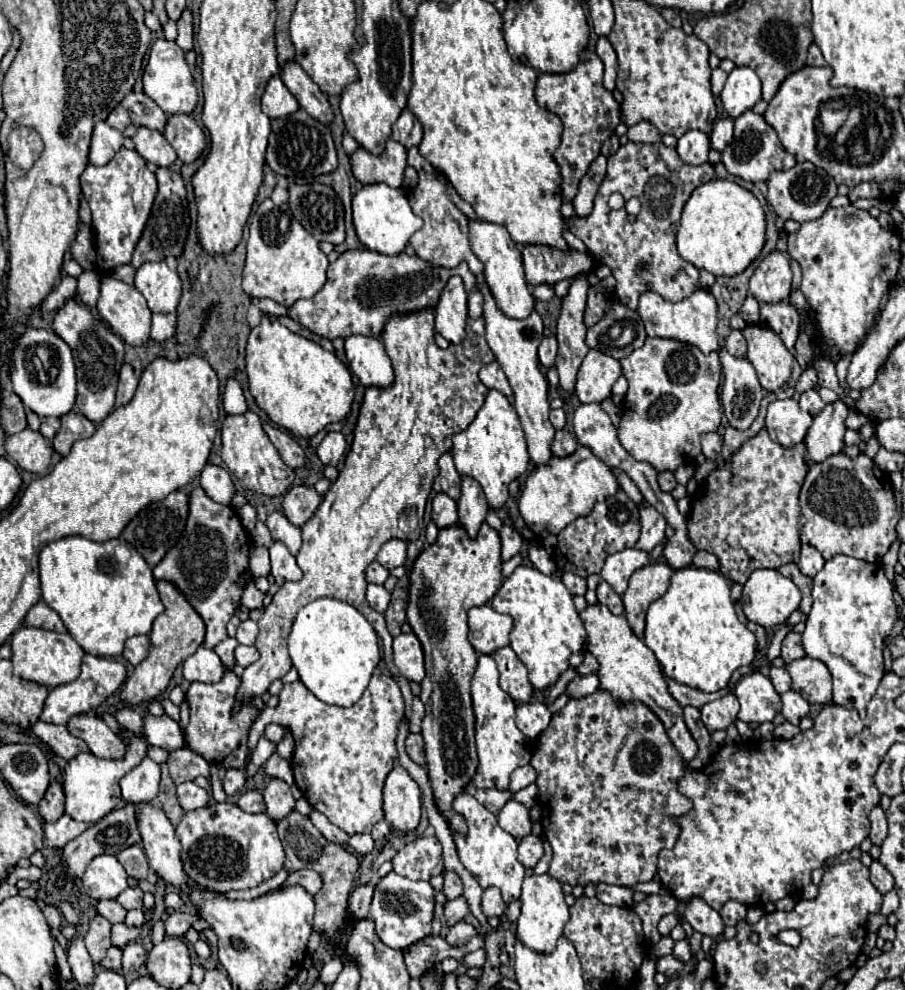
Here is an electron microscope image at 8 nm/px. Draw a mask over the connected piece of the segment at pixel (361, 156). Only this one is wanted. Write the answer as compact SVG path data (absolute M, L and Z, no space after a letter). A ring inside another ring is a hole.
M388 139L386 151L382 157L368 153L366 149L356 149L352 155L352 171L354 177L366 183L386 183L390 187L400 187L404 181L406 169L406 147Z

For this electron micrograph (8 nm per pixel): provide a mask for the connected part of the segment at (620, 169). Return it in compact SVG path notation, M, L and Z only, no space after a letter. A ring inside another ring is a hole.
M626 143L622 145L612 157L608 157L608 173L598 189L598 195L594 199L594 209L588 217L576 217L572 215L568 219L568 229L580 237L584 241L584 245L588 247L590 255L594 257L594 261L598 265L608 265L612 269L612 275L616 277L618 285L616 285L616 297L620 303L624 303L630 309L638 307L638 297L646 291L656 291L658 295L662 295L668 301L682 301L686 297L690 297L694 291L700 289L700 273L698 269L684 261L678 251L676 251L676 231L678 231L678 223L680 223L680 213L684 203L690 199L692 191L714 179L714 167L710 163L692 167L680 161L676 149L666 147L664 143L656 143L656 145L646 145L646 143ZM612 193L622 193L624 199L630 197L638 197L642 203L640 215L636 217L634 223L630 223L626 217L626 209L620 211L612 211L608 207L608 197Z

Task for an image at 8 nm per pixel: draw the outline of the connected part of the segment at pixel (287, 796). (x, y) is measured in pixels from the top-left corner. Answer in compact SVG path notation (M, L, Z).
M272 779L268 783L268 787L264 789L264 801L266 801L266 807L268 807L268 815L274 819L274 821L280 821L284 819L292 809L294 809L294 797L292 797L292 791L288 787L286 781L282 779Z

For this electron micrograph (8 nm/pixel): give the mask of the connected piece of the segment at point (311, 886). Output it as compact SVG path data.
M302 869L296 873L290 873L288 879L282 883L282 887L290 887L290 885L300 885L304 887L310 895L314 895L320 887L322 887L322 879L318 873L314 873L312 869Z

